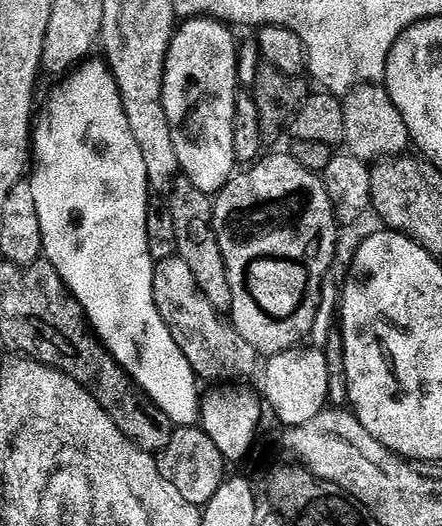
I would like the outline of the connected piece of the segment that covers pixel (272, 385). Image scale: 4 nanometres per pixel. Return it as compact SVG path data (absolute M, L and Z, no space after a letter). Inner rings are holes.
M294 348L291 350L284 350L283 352L272 355L272 357L270 357L268 361L266 361L269 363L267 363L265 366L265 394L263 390L263 398L264 401L267 403L268 409L270 406L270 408L273 409L275 413L277 413L278 420L281 421L283 425L285 425L283 426L285 428L292 428L294 426L306 427L309 423L312 423L312 418L315 417L316 414L324 408L325 401L327 401L329 398L329 362L327 359L325 359L325 354L323 351L305 349L306 348Z

